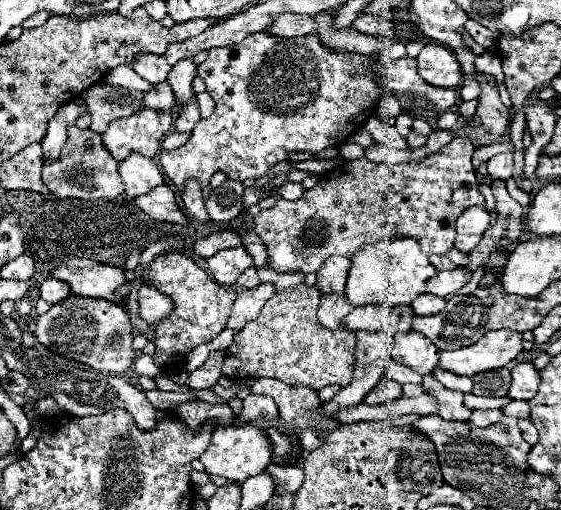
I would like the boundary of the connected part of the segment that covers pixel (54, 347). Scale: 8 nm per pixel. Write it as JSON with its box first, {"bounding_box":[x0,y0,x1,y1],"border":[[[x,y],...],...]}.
{"bounding_box":[35,295,137,375],"border":[[[75,295],[55,303],[35,323],[35,337],[51,351],[65,355],[67,359],[85,363],[95,371],[107,371],[123,375],[137,357],[133,349],[133,327],[127,311],[107,299],[79,299]]]}

